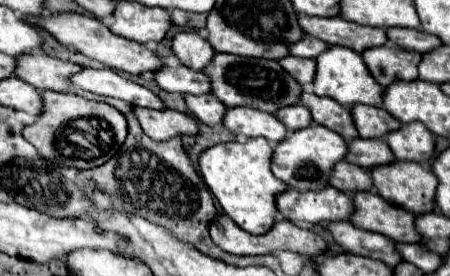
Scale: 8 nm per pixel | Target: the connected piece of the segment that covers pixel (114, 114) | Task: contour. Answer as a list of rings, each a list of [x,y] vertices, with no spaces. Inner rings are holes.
[[[43,91],[45,111],[37,123],[23,129],[23,137],[37,149],[37,153],[55,165],[89,169],[105,165],[127,139],[127,119],[115,107],[101,101],[87,101],[73,93]]]

